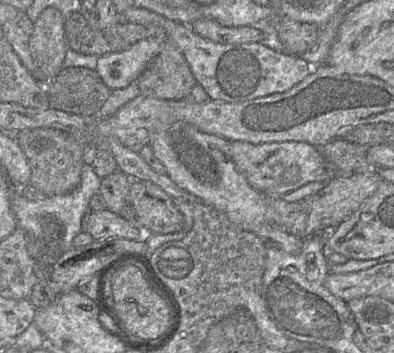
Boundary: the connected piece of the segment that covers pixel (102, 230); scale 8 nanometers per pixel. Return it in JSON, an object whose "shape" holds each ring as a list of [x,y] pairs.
{"shape":[[[105,208],[100,211],[89,211],[81,221],[81,230],[94,239],[125,238],[137,240],[141,231],[122,216]]]}

